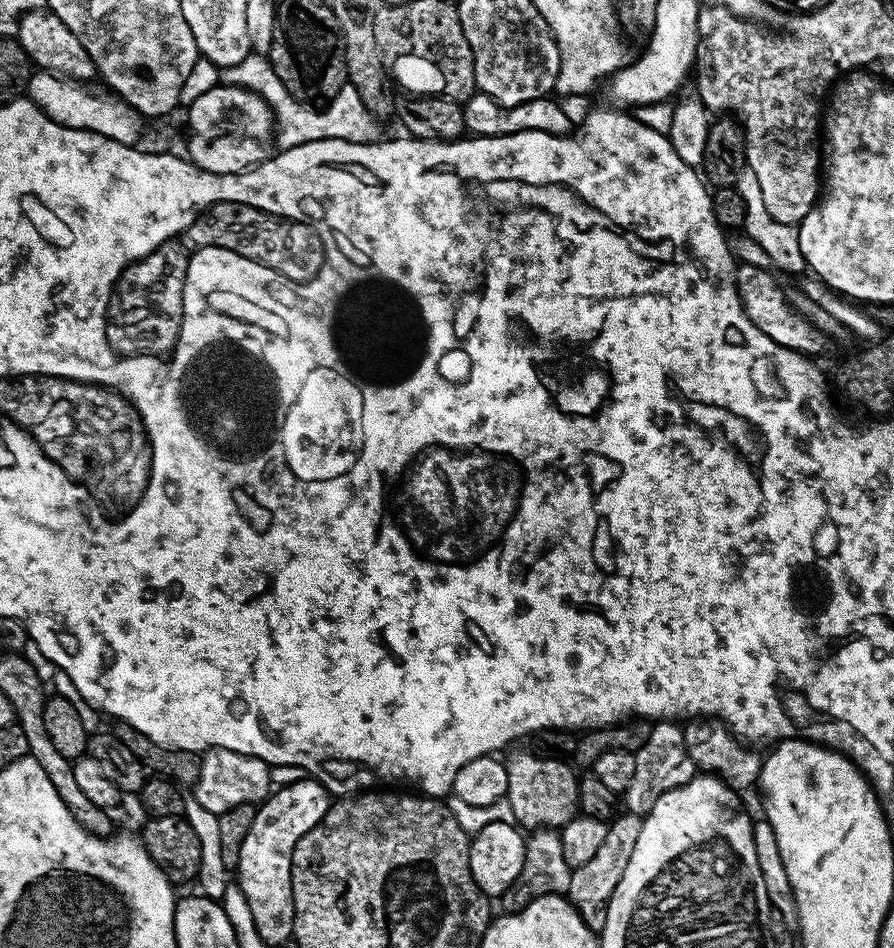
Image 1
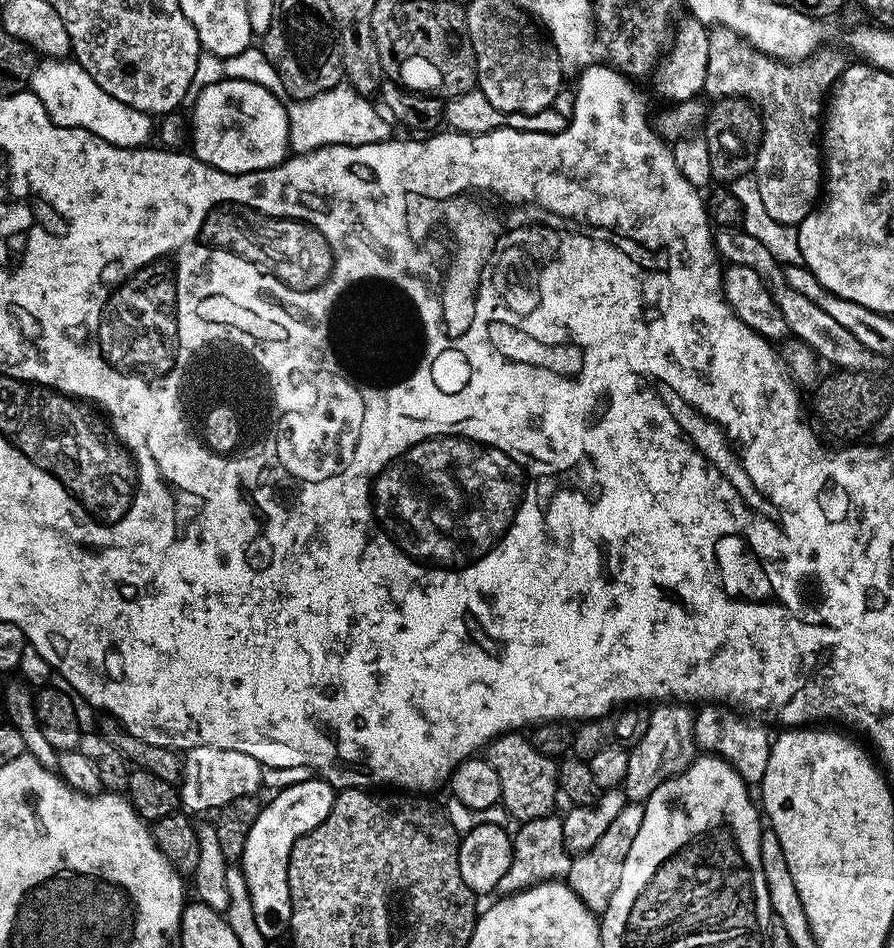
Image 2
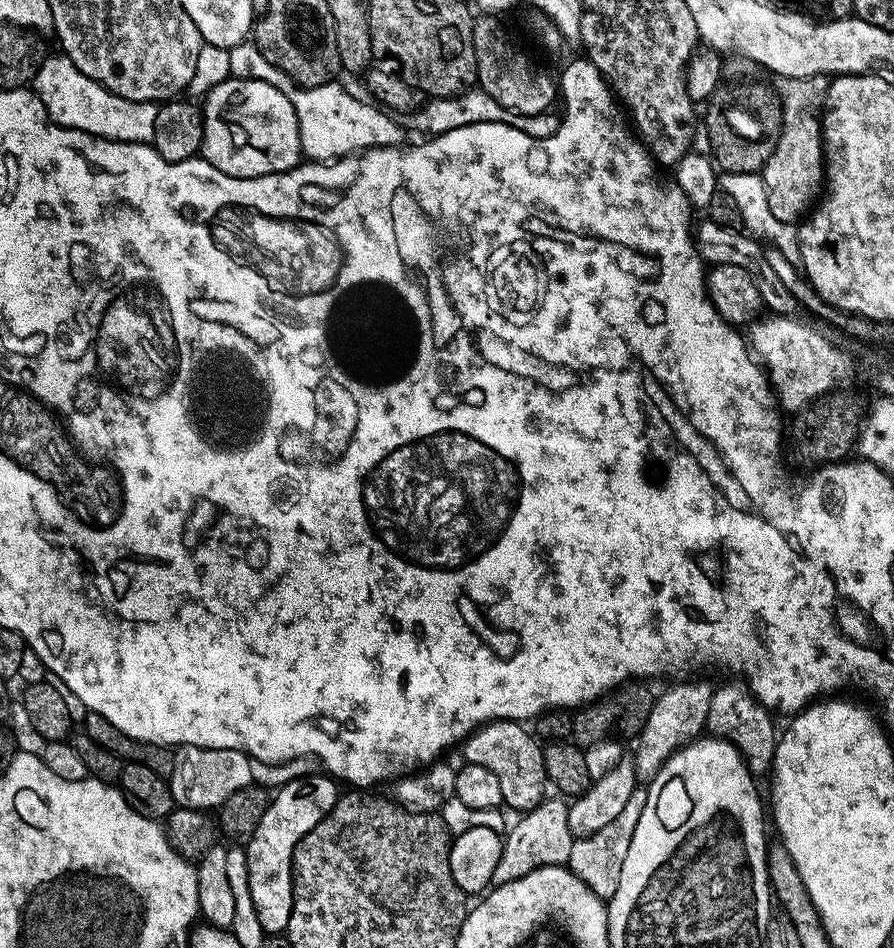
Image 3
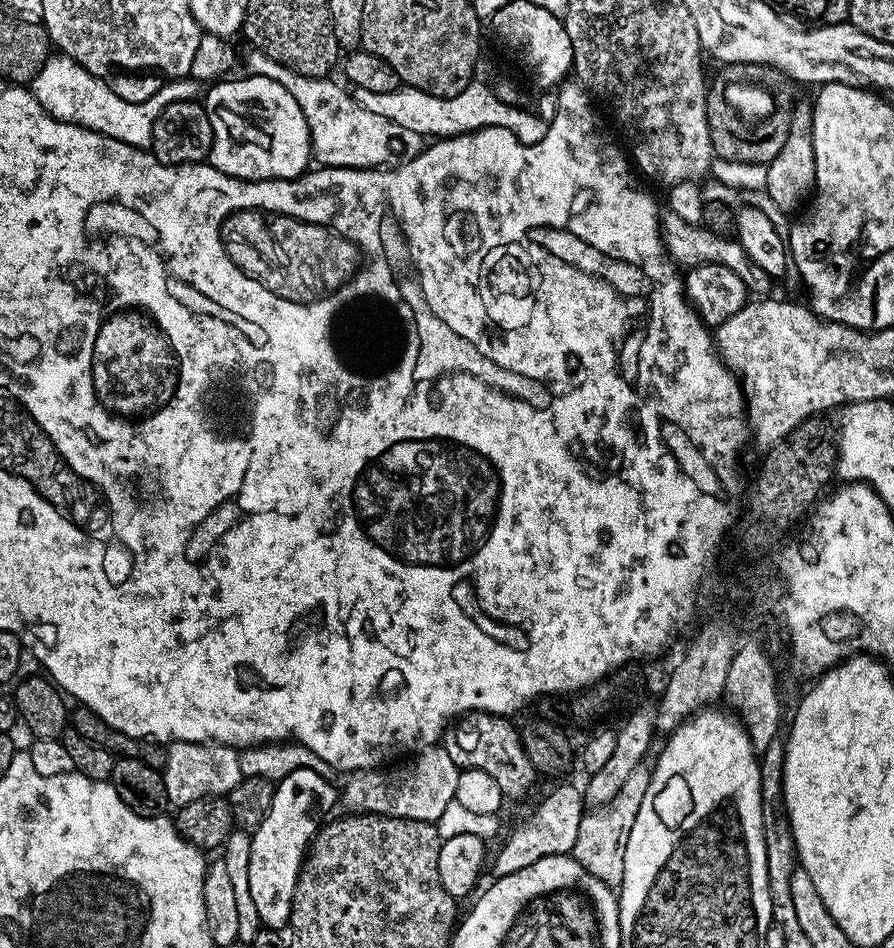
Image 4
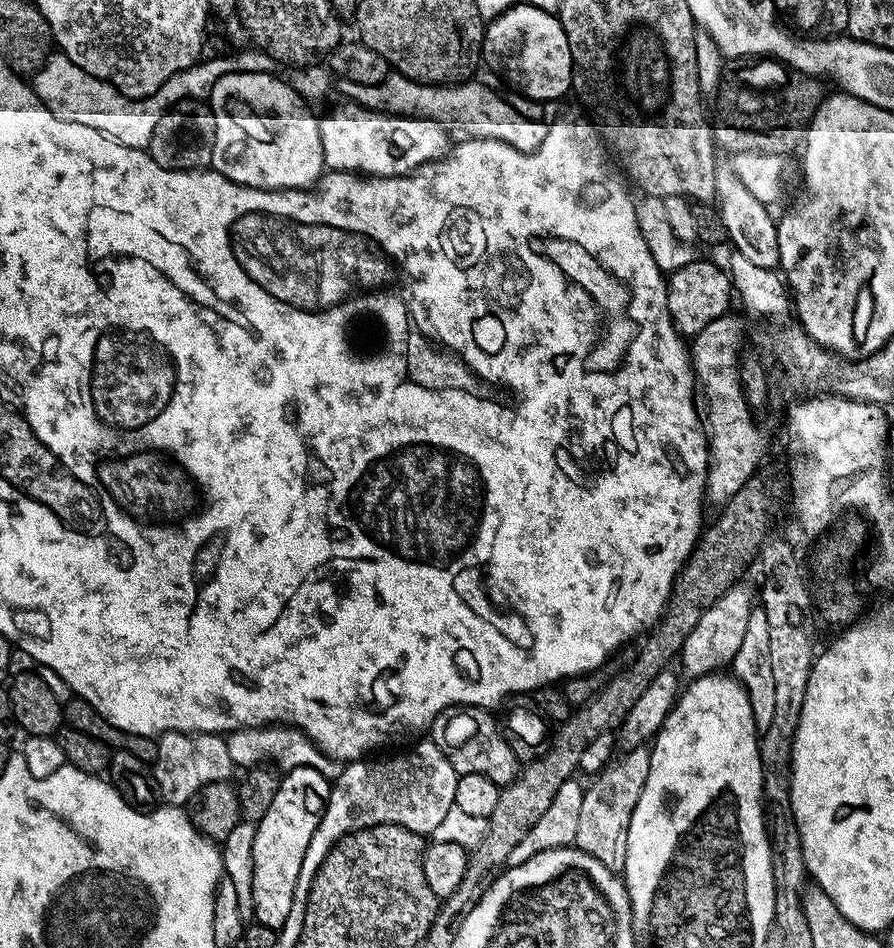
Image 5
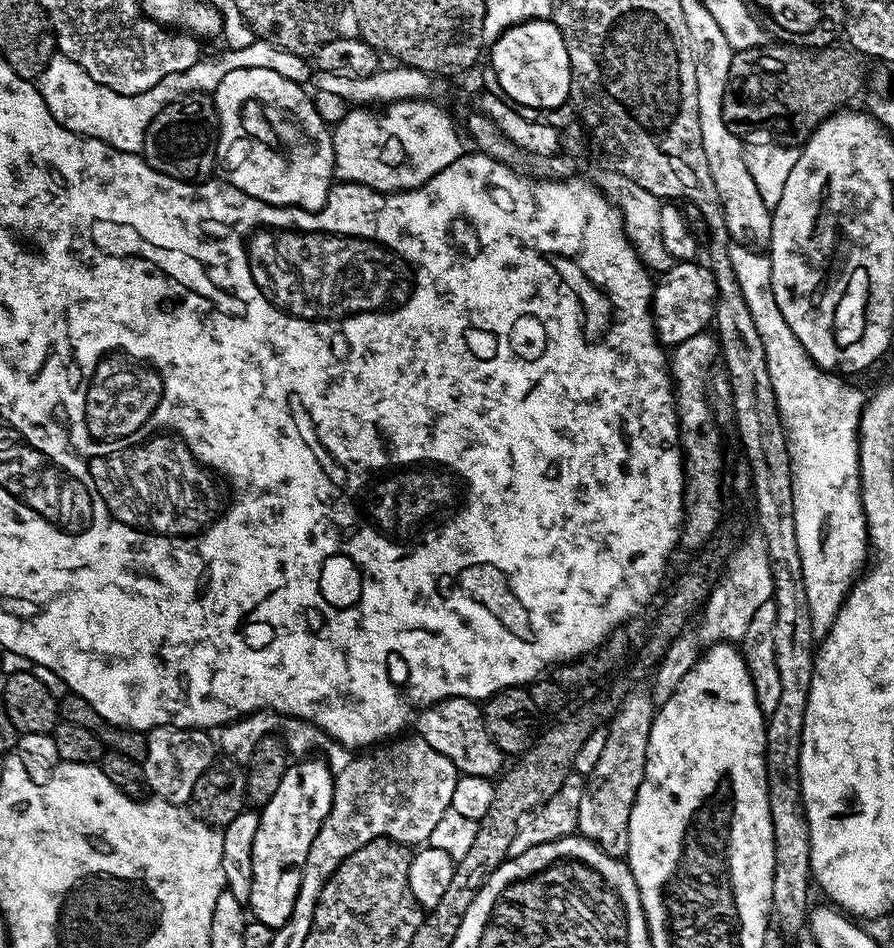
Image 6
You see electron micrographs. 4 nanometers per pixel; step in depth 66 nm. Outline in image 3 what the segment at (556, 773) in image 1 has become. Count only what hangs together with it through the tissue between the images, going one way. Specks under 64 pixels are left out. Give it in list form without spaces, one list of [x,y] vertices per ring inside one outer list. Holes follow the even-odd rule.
[[[490,720],[471,732],[462,744],[463,759],[470,764],[486,766],[486,770],[498,774],[504,804],[517,808],[520,814],[537,808],[546,799],[547,792],[544,791],[550,788],[541,741],[524,728],[527,727],[518,720]]]

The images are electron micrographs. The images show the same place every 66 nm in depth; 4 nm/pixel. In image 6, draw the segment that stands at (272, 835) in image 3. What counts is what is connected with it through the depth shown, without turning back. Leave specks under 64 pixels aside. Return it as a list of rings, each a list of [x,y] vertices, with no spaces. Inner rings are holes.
[[[304,758],[299,762],[289,763],[274,798],[259,809],[258,834],[254,834],[254,878],[248,904],[254,919],[273,930],[281,928],[286,918],[290,918],[290,910],[294,910],[310,842],[314,842],[314,834],[318,834],[332,809],[334,773],[319,758]]]

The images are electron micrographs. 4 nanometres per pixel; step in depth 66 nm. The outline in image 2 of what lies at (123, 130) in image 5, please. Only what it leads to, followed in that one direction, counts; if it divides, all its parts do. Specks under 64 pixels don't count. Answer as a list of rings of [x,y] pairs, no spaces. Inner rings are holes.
[[[44,58],[39,61],[30,78],[28,88],[42,102],[45,117],[63,127],[77,126],[88,132],[100,132],[108,144],[119,148],[138,148],[154,136],[154,120],[142,110],[132,109],[117,98],[108,96],[72,58]],[[104,124],[104,128],[102,127]]]

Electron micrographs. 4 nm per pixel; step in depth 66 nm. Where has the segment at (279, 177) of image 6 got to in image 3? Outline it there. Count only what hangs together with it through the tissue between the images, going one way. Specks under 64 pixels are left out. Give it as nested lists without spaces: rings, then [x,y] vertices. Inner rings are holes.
[[[229,78],[214,86],[202,100],[203,159],[238,178],[258,178],[285,172],[301,163],[300,131],[294,106],[282,90],[264,80]]]

